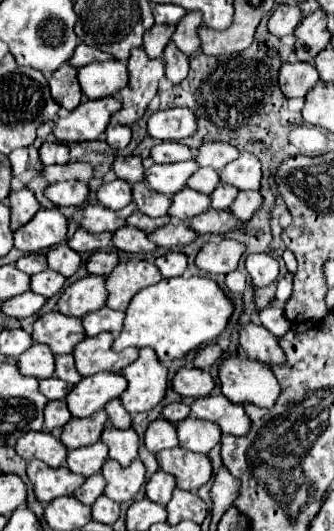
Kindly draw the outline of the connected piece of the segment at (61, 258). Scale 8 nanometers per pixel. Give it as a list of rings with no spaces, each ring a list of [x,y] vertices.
[[[63,242],[63,244],[57,244],[57,246],[49,248],[47,262],[49,262],[51,270],[55,270],[55,272],[63,274],[65,278],[69,278],[71,274],[77,272],[77,268],[81,264],[81,256]]]

